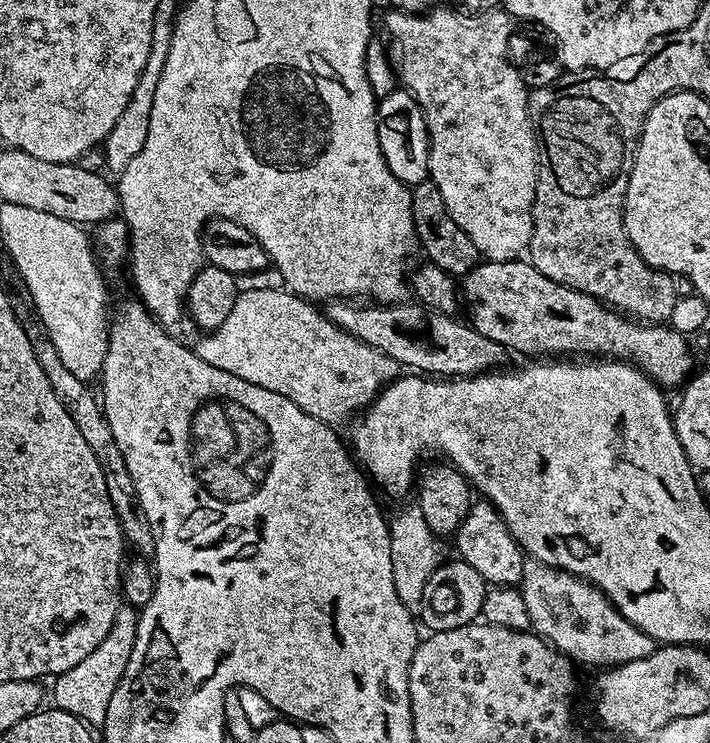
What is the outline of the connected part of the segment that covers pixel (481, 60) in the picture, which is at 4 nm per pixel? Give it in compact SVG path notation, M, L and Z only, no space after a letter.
M437 6L423 14L417 14L415 12L402 12L399 10L392 10L392 13L388 16L388 32L392 35L390 39L390 55L392 58L392 67L396 69L399 79L402 81L403 87L407 91L411 92L413 98L420 104L420 109L424 111L424 117L426 118L426 126L428 127L428 137L430 138L430 162L428 163L428 175L433 182L438 186L438 190L442 193L442 199L446 201L446 210L450 210L450 218L454 218L454 222L458 222L458 226L462 226L462 230L466 230L466 234L470 238L470 242L474 242L476 249L480 251L481 257L485 261L489 260L514 260L525 255L528 243L532 237L532 203L536 197L536 170L538 167L538 137L532 126L532 115L528 113L528 97L530 95L529 89L524 86L524 78L519 67L516 68L508 61L508 39L512 36L512 24L514 20L507 11L493 10L480 20L477 24L467 24L464 20L459 20L454 13L448 8L443 6Z

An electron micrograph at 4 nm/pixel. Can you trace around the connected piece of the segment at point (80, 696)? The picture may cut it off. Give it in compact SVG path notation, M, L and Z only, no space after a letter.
M121 606L114 618L114 626L102 643L74 670L66 670L55 677L56 689L50 692L55 707L74 714L89 726L103 725L106 710L110 710L110 698L114 698L114 690L118 690L118 682L126 670L126 662L130 662L130 650L134 650L134 638L140 621L137 609L131 606Z

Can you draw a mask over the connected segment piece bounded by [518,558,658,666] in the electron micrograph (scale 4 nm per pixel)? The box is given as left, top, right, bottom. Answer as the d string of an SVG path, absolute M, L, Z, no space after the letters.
M528 558L524 561L524 577L518 585L522 598L526 602L526 611L530 613L531 631L535 632L557 650L564 653L577 665L600 664L599 666L619 666L635 660L641 660L655 652L657 641L651 640L638 626L634 626L620 613L612 603L599 592L593 584L578 578L569 572L546 566L542 562Z

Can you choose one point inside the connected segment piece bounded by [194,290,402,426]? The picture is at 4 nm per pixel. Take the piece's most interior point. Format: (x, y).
(277, 340)

